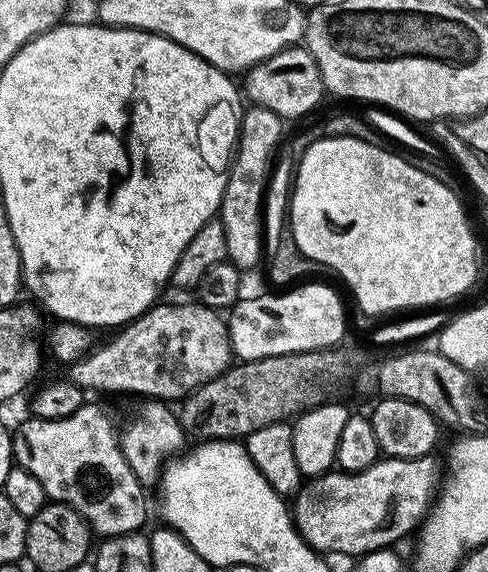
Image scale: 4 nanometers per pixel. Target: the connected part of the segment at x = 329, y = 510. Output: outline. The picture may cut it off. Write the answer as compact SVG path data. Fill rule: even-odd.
M385 456L374 462L372 466L368 466L365 470L356 472L330 472L306 481L295 495L295 501L297 501L297 510L295 506L295 525L297 529L301 531L301 537L304 538L314 550L318 552L330 550L333 554L364 556L373 550L384 550L392 547L394 544L397 544L393 542L399 541L404 534L409 534L412 530L414 533L414 531L420 527L421 523L424 522L426 515L429 514L431 507L434 505L435 495L439 490L439 484L437 488L437 462L435 459L436 457L433 456L426 456L424 458L390 458Z

